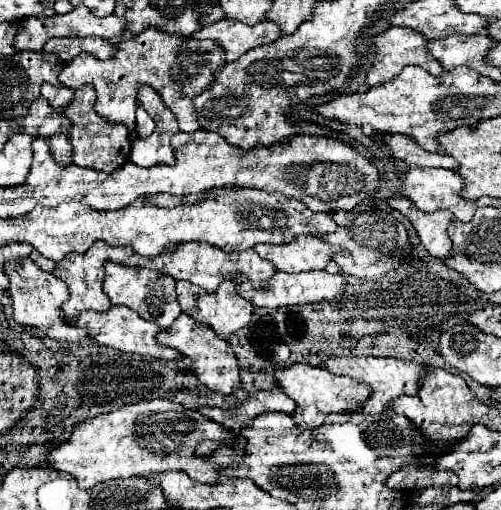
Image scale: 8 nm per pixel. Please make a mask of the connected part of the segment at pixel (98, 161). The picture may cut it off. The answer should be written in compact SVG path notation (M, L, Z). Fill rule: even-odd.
M84 85L84 87L76 89L70 107L64 111L64 115L74 123L74 127L70 131L70 139L72 139L72 147L74 147L72 163L80 165L80 167L90 167L96 171L112 173L114 169L118 169L120 165L124 165L130 159L132 143L130 143L128 127L124 127L120 123L110 123L104 117L100 117L94 109L94 103L96 103L94 85Z

